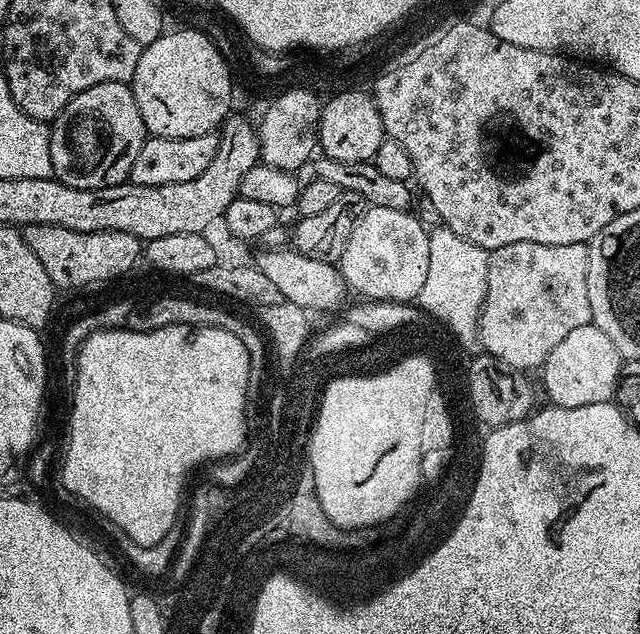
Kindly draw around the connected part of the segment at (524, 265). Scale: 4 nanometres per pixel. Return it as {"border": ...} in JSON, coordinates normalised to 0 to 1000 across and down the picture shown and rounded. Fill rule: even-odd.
{"border":[[[803,382],[797,388],[770,391],[763,399],[763,437],[759,438],[759,470],[750,491],[747,506],[747,543],[761,560],[778,565],[786,574],[808,584],[827,584],[825,580],[842,582],[850,573],[850,566],[878,539],[878,533],[886,533],[895,524],[903,521],[903,514],[916,514],[925,509],[922,495],[922,464],[916,464],[916,420],[919,418],[919,386],[892,385],[891,388],[859,388],[858,385],[842,385],[841,382]]]}

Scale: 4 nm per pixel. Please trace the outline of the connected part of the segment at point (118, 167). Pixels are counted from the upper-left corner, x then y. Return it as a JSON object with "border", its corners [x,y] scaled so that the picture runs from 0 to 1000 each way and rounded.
{"border":[[[159,129],[153,136],[141,136],[141,142],[128,142],[128,148],[117,151],[80,191],[75,216],[81,278],[117,297],[164,297],[195,289],[205,279],[216,237],[222,237],[233,215],[231,200],[222,192],[222,180],[216,174],[216,161],[200,132]]]}

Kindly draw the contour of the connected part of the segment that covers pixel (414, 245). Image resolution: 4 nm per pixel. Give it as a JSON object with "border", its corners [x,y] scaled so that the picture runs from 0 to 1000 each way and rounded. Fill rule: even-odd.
{"border":[[[577,326],[569,339],[556,349],[547,375],[534,394],[534,407],[528,418],[538,435],[539,450],[558,461],[570,475],[627,475],[644,476],[659,457],[659,445],[666,445],[666,420],[672,420],[670,361],[656,353],[655,344],[642,333],[630,328]]]}

